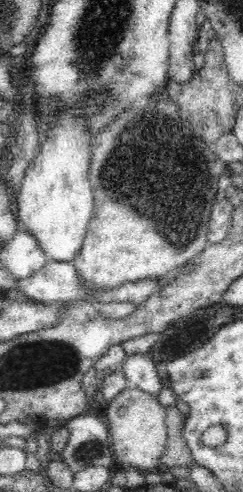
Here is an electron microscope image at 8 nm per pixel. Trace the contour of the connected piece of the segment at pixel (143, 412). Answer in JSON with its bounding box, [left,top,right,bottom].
[108,385,167,473]

